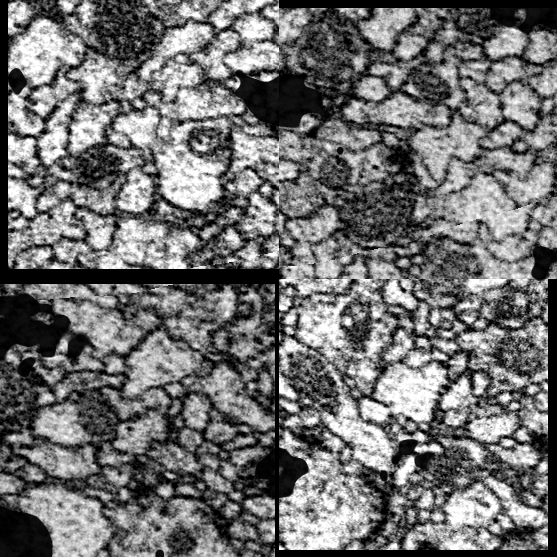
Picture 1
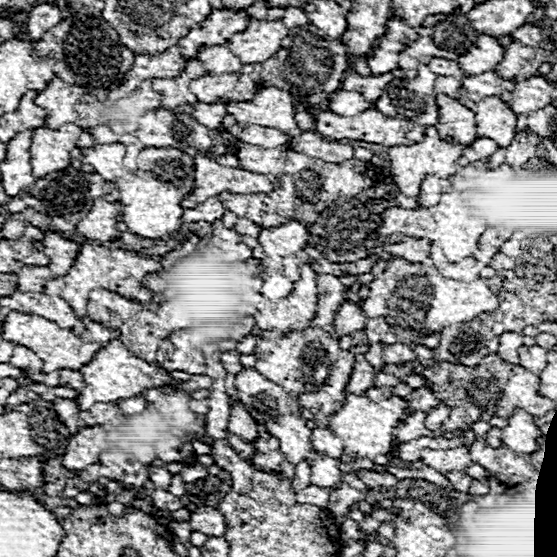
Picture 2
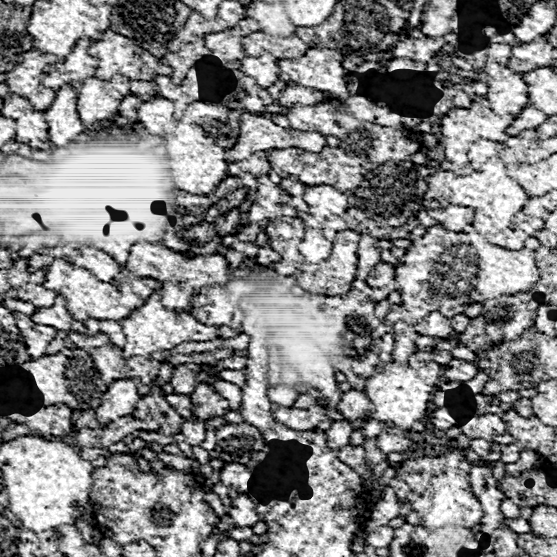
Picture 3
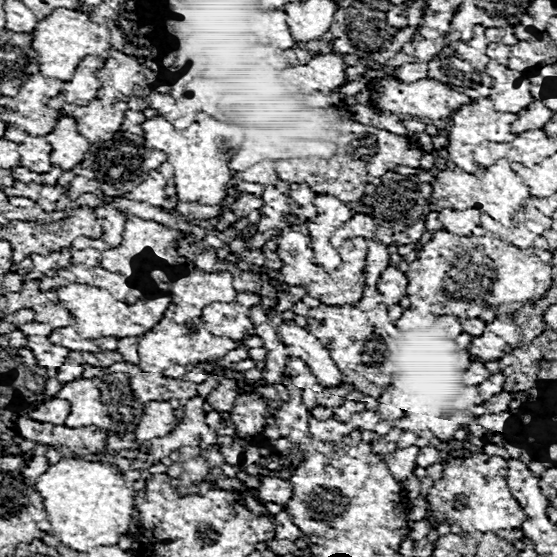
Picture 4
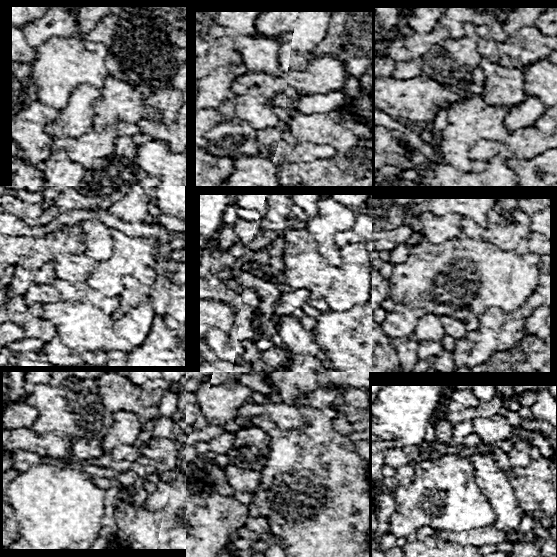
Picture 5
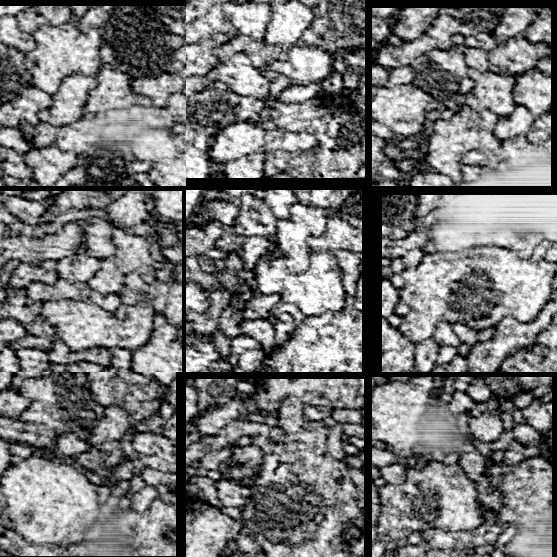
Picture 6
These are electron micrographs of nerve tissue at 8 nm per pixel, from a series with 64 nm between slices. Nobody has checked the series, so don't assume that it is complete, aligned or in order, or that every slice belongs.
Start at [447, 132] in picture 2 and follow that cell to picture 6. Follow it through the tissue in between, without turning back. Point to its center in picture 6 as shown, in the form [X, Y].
[494, 92]

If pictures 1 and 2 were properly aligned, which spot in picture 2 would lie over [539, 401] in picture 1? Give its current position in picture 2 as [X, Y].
[495, 437]

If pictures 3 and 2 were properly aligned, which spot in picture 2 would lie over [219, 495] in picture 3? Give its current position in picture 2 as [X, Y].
[188, 537]

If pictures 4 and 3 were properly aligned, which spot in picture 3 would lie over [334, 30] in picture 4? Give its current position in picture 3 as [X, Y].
[334, 21]

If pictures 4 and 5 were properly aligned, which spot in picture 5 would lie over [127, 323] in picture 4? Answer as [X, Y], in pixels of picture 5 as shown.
[112, 338]

